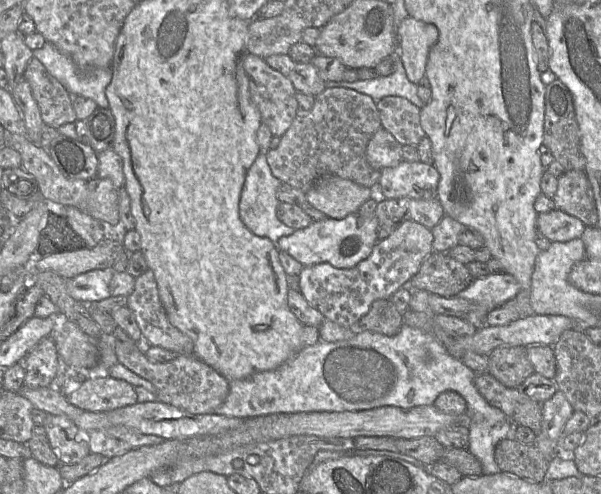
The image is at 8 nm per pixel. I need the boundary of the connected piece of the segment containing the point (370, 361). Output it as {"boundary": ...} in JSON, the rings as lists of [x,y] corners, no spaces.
{"boundary":[[[403,324],[394,336],[365,330],[348,340],[338,342],[319,340],[316,344],[301,349],[273,370],[257,372],[244,379],[229,381],[228,396],[215,409],[214,414],[234,418],[253,418],[275,413],[361,411],[382,406],[409,409],[433,405],[440,393],[454,391],[465,399],[467,405],[468,451],[481,463],[482,475],[497,474],[501,471],[494,457],[495,446],[500,440],[512,436],[514,425],[500,409],[490,405],[479,393],[475,385],[475,376],[476,373],[459,359],[451,356],[432,333]]]}

